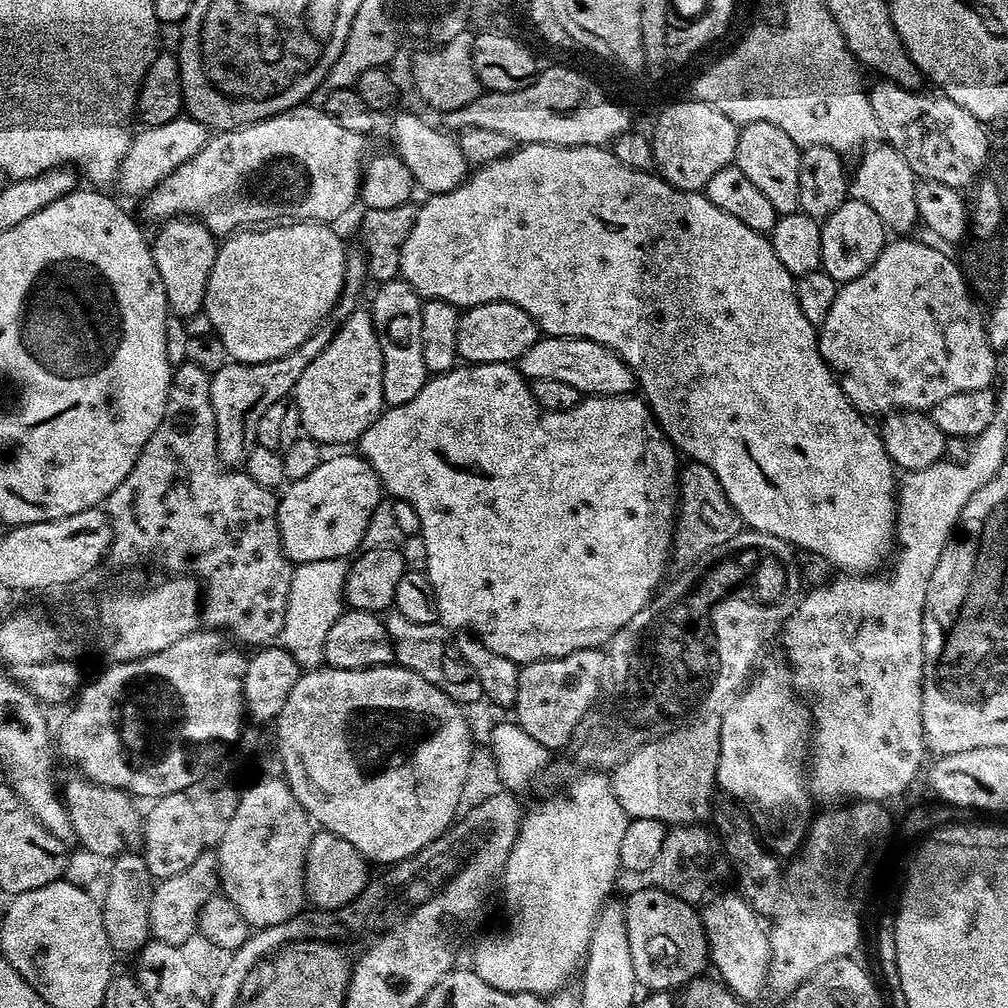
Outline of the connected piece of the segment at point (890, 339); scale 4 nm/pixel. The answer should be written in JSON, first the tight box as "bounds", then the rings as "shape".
{"bounds":[818,238,998,417],"shape":[[[896,238],[896,241],[885,243],[884,248],[878,254],[878,258],[865,272],[858,274],[858,278],[845,280],[836,289],[834,306],[830,306],[830,314],[826,314],[826,322],[818,326],[818,339],[820,341],[820,353],[828,363],[829,370],[835,374],[840,383],[840,389],[846,394],[846,398],[865,417],[883,417],[889,412],[907,410],[910,412],[924,412],[930,410],[942,398],[950,398],[950,394],[958,394],[966,390],[980,390],[992,388],[998,376],[998,352],[988,341],[988,325],[985,313],[980,313],[981,305],[974,299],[968,284],[964,280],[964,273],[960,271],[960,265],[943,252],[943,247],[935,243],[923,244],[920,240],[908,240],[912,238]]]}

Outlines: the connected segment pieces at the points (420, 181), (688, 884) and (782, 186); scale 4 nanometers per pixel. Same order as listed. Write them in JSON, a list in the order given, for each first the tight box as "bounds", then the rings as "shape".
[{"bounds":[392,111,470,194],"shape":[[[397,111],[392,120],[392,144],[395,155],[406,162],[406,170],[410,170],[415,187],[424,194],[449,192],[463,184],[470,175],[470,166],[466,158],[462,158],[459,139],[447,131],[427,124],[420,116],[412,112]]]},{"bounds":[650,826,726,906],"shape":[[[676,826],[668,831],[650,873],[651,883],[693,906],[699,905],[699,900],[709,895],[708,887],[715,882],[716,876],[722,875],[724,868],[726,872],[725,857],[718,851],[713,833],[709,829],[708,832],[704,826]]]},{"bounds":[735,122,801,216],"shape":[[[750,122],[738,131],[735,166],[754,182],[754,186],[758,186],[758,190],[762,190],[763,196],[780,216],[797,211],[800,206],[798,170],[801,151],[801,145],[796,144],[786,130],[778,130],[778,126],[770,122]]]}]

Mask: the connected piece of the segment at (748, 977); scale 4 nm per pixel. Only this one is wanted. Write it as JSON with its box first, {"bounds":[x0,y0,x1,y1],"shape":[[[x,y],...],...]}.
{"bounds":[702,895,770,1002],"shape":[[[735,895],[709,899],[708,909],[703,909],[702,919],[704,932],[708,936],[710,964],[713,969],[716,967],[715,975],[741,1000],[751,1002],[758,999],[760,991],[766,988],[770,958],[769,929],[743,895]]]}

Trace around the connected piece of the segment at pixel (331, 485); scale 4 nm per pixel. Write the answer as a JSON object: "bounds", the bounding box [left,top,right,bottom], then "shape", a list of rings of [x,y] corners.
{"bounds":[276,454,382,565],"shape":[[[359,454],[332,456],[329,460],[328,457],[321,459],[318,470],[306,474],[306,478],[291,481],[283,492],[276,506],[276,518],[284,553],[293,565],[351,557],[351,552],[365,543],[363,540],[368,532],[368,523],[371,522],[372,515],[380,504],[380,496],[382,497],[380,480],[372,467],[364,461],[364,457]]]}

